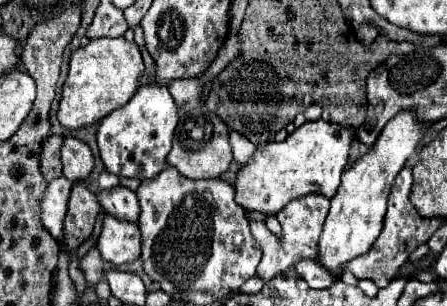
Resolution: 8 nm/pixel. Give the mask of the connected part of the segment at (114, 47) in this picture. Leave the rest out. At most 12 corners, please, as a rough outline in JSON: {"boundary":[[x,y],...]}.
{"boundary":[[97,38],[71,54],[57,110],[73,132],[127,104],[143,58]]}

